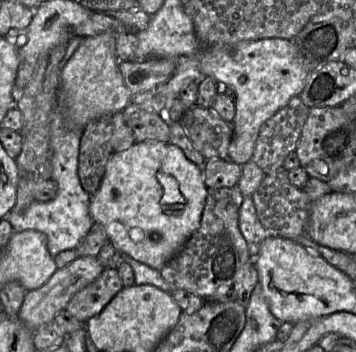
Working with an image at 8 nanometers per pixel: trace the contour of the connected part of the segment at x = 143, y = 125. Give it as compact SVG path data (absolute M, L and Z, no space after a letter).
M130 103L123 111L128 126L132 129L136 142L169 142L170 123L160 115Z

